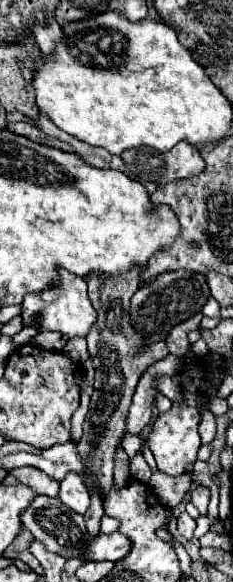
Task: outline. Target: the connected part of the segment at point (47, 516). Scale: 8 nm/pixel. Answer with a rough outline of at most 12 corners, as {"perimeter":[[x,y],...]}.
{"perimeter":[[35,496],[23,526],[49,552],[117,562],[123,532],[85,536],[83,516],[59,498]]}

